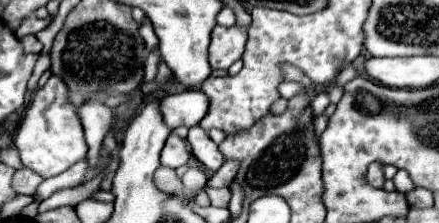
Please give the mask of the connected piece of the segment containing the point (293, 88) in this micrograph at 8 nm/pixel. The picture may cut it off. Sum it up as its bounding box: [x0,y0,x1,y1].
[279,81,303,99]

